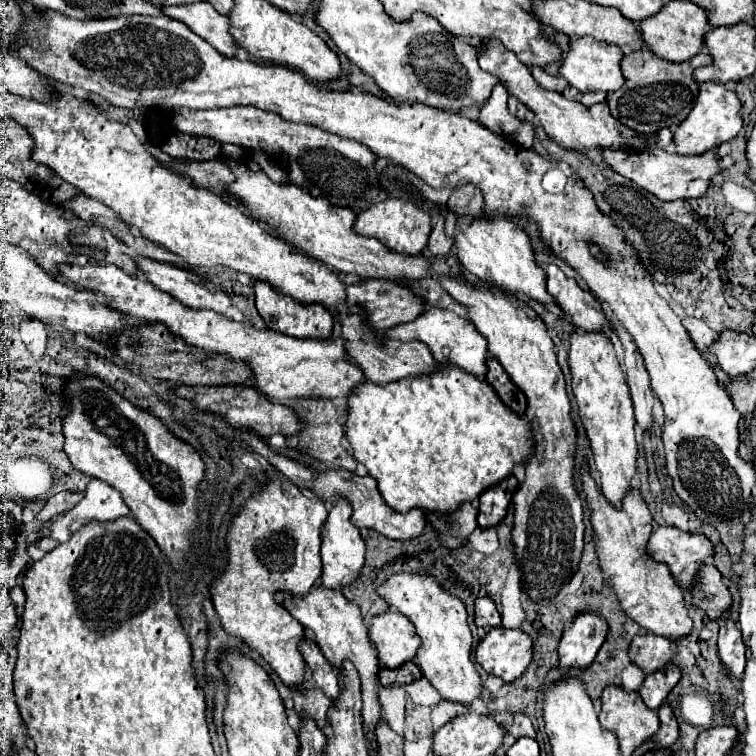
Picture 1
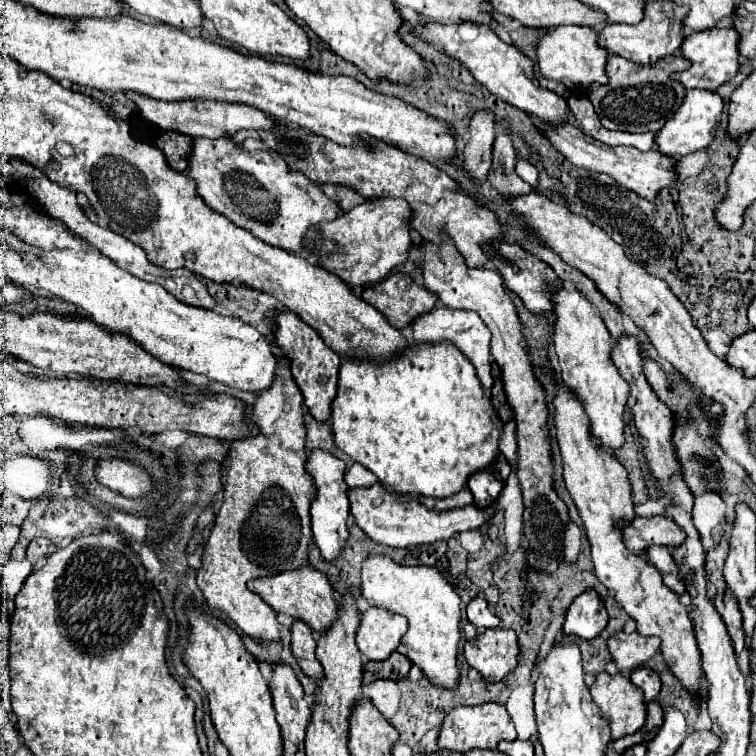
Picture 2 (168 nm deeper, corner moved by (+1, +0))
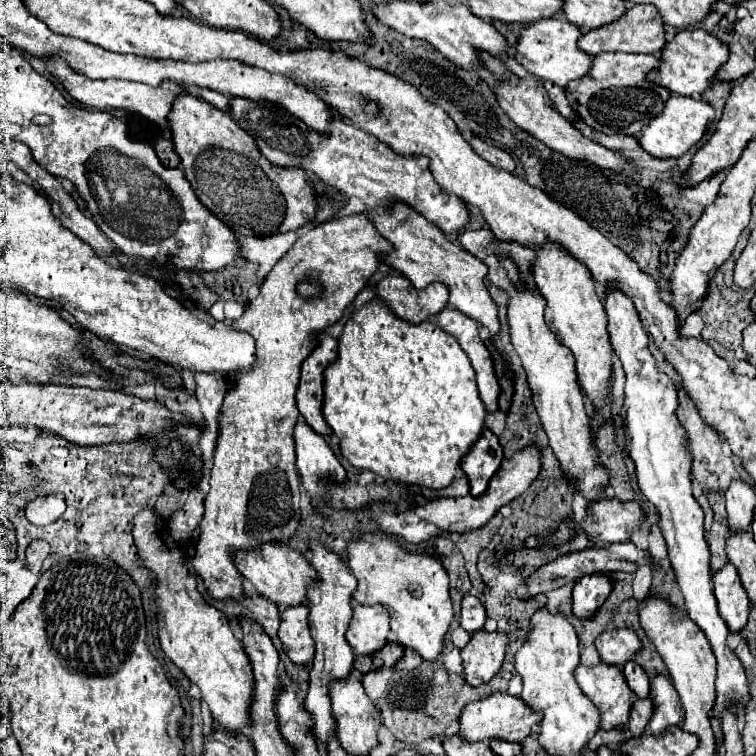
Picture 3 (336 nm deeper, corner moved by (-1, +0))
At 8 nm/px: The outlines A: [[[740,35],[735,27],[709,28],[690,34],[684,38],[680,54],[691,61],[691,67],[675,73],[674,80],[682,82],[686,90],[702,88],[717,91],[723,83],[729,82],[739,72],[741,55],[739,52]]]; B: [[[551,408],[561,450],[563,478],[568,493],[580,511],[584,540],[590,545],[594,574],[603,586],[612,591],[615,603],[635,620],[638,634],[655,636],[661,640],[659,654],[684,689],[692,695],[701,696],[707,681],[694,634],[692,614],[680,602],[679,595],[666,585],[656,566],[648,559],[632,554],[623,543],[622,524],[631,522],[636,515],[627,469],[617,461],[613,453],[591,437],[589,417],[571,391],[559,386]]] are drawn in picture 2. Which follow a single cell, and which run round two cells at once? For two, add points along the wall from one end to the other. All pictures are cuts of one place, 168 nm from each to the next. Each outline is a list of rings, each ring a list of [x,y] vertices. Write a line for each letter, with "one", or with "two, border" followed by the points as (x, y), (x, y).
A: one
B: one

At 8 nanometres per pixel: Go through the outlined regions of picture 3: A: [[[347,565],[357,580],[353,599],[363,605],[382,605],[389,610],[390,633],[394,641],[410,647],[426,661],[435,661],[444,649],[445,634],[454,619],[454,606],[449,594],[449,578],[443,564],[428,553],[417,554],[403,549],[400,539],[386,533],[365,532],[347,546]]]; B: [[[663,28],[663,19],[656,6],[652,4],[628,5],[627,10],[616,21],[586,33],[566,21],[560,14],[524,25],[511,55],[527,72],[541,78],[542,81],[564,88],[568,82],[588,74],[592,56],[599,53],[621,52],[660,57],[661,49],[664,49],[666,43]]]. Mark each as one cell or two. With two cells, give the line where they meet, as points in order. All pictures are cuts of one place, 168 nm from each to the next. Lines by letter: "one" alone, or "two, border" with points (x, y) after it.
A: one
B: two, border (583, 32), (576, 44), (591, 56)

